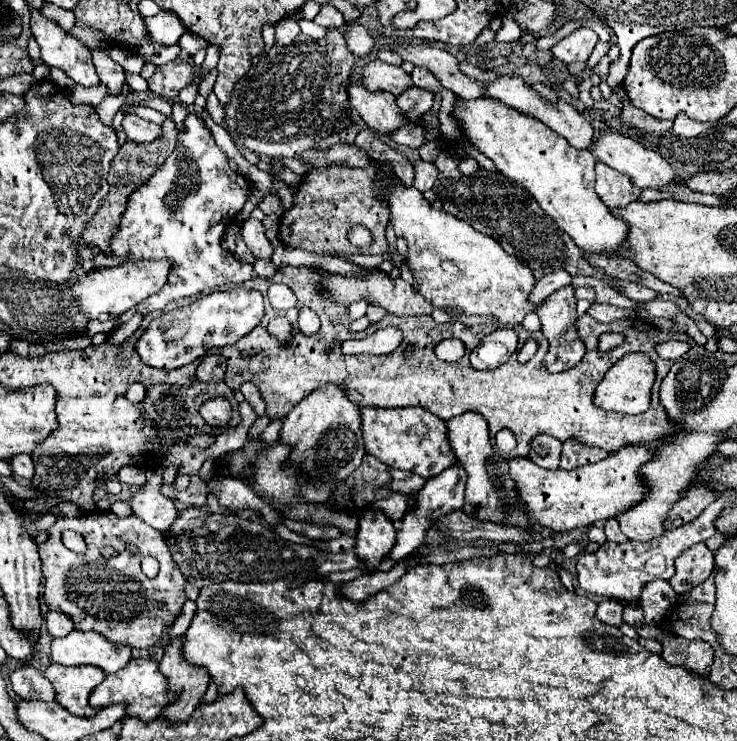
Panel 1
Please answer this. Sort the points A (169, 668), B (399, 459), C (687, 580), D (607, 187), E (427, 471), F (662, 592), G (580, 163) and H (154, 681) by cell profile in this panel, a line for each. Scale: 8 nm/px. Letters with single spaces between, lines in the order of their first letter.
A
B E
C
D
F
G
H

